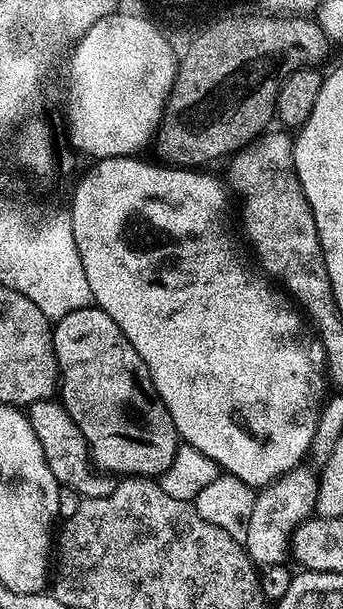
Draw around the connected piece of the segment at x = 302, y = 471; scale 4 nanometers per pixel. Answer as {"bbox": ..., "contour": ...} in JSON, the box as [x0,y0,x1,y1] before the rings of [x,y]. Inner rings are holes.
{"bbox":[244,465,319,565],"contour":[[[297,465],[286,470],[254,496],[252,518],[248,521],[248,537],[244,546],[256,565],[286,563],[292,551],[294,531],[305,519],[315,514],[319,476],[309,466],[304,466]]]}

